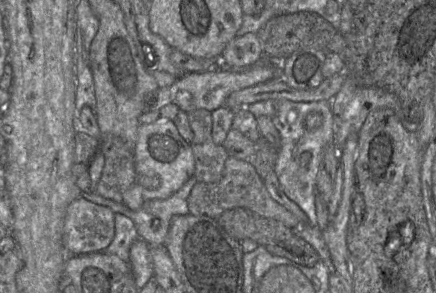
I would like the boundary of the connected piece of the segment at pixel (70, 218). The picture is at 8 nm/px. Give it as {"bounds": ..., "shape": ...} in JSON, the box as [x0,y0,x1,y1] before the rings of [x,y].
{"bounds":[63,197,115,255],"shape":[[[78,197],[67,207],[63,245],[68,254],[85,255],[104,251],[115,233],[115,213],[106,206]]]}

